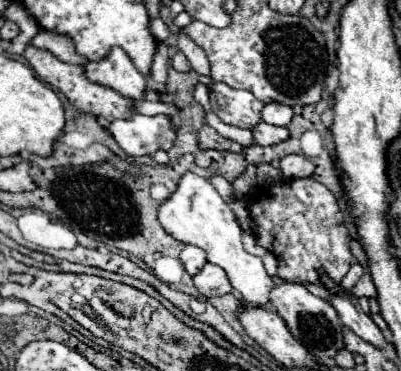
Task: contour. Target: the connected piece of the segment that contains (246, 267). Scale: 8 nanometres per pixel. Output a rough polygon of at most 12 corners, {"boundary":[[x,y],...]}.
{"boundary":[[185,172],[159,206],[169,236],[199,246],[249,304],[275,286],[211,182]]}

